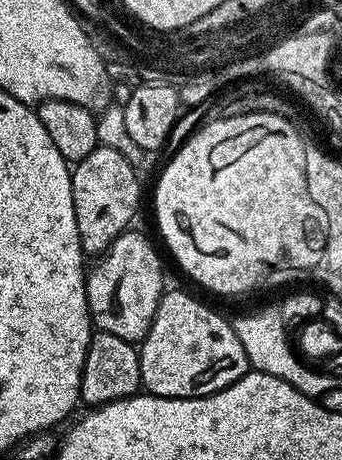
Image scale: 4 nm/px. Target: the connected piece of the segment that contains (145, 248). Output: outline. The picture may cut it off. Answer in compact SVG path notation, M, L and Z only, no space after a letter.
M125 231L115 239L106 252L89 266L86 274L86 298L90 308L90 320L95 330L117 335L131 343L141 343L152 327L156 307L160 303L164 286L162 286L162 257L158 254L159 246L149 241L142 233Z

